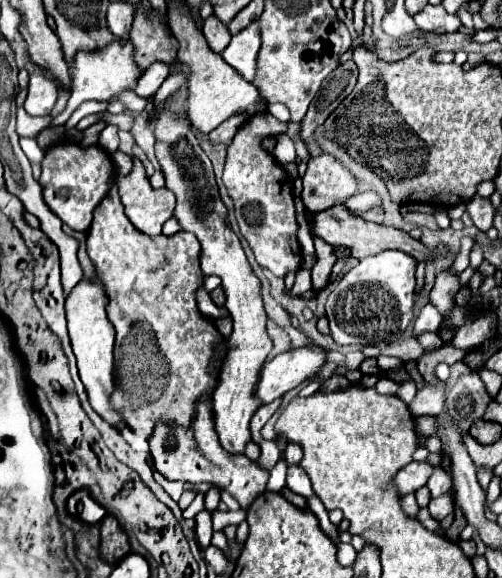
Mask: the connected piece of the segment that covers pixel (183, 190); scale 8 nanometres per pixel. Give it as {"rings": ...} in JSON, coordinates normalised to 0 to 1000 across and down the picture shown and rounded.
{"rings":[[[365,147],[353,154],[337,171],[329,171],[329,185],[321,199],[309,206],[309,265],[321,282],[321,296],[333,313],[333,327],[341,327],[353,341],[349,375],[361,386],[365,400],[384,403],[400,420],[400,462],[404,472],[440,479],[440,497],[452,510],[452,538],[464,552],[464,576],[456,583],[456,607],[452,621],[440,638],[440,663],[424,680],[424,715],[428,715],[428,746],[436,756],[436,770],[460,784],[476,787],[488,780],[496,766],[496,728],[512,704],[520,704],[516,690],[508,687],[508,666],[516,656],[520,631],[532,618],[532,597],[544,597],[528,562],[532,545],[520,521],[520,493],[508,472],[496,462],[488,434],[456,393],[452,358],[436,341],[436,327],[428,317],[424,289],[416,272],[396,251],[396,240],[376,223],[376,209],[369,199],[369,168],[373,151]]]}

